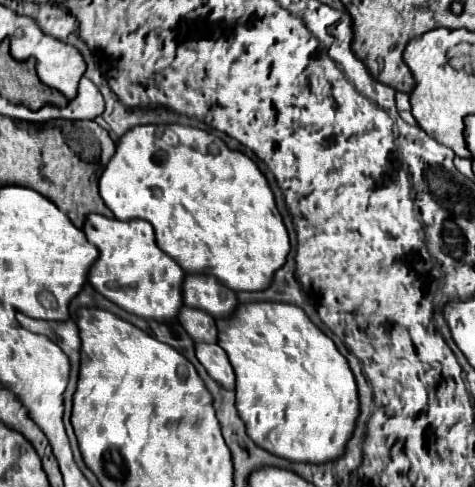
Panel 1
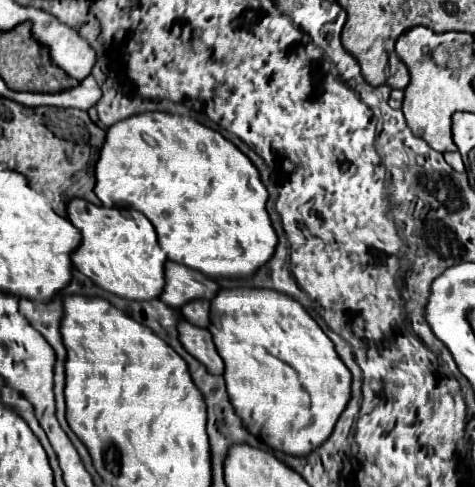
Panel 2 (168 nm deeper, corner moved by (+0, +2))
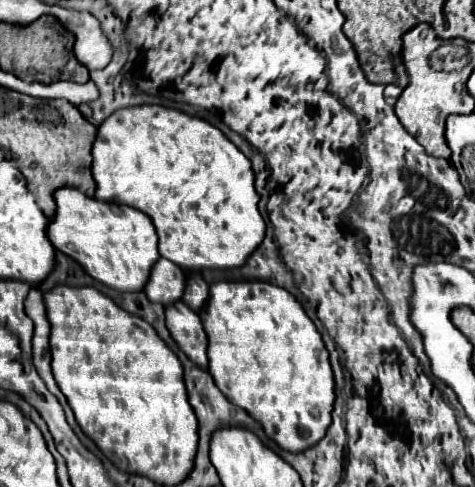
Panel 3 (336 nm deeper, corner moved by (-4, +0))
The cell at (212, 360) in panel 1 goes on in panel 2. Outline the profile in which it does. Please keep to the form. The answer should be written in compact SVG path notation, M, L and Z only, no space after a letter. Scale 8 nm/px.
M182 319L178 325L178 331L180 331L180 341L190 355L194 355L200 363L204 363L212 375L224 373L224 361L218 355L208 329L194 327L190 323L184 323L184 319Z

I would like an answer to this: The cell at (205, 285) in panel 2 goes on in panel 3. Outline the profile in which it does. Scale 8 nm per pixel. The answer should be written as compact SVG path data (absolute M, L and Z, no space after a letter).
M160 257L152 265L152 273L146 281L144 293L148 295L150 301L168 305L182 297L184 285L186 285L184 271L178 269L178 265L174 265L172 261L166 261L164 257Z

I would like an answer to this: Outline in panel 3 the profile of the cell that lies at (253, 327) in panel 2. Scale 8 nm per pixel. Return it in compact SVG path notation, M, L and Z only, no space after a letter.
M216 281L198 315L208 335L208 371L218 389L260 421L266 435L282 449L298 453L318 443L330 427L334 379L324 341L302 305L286 289L266 281Z

